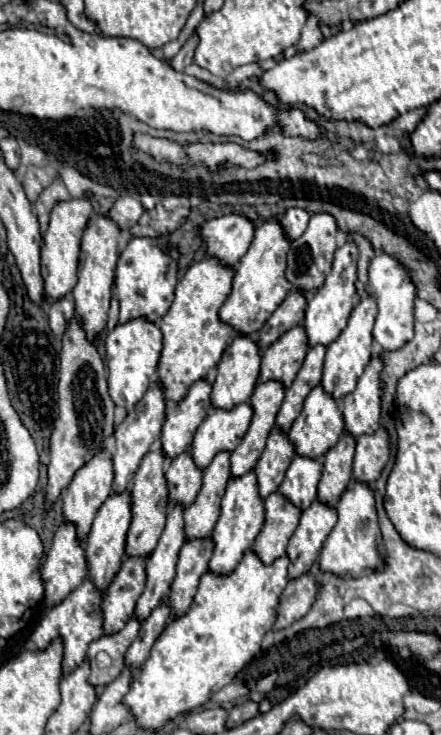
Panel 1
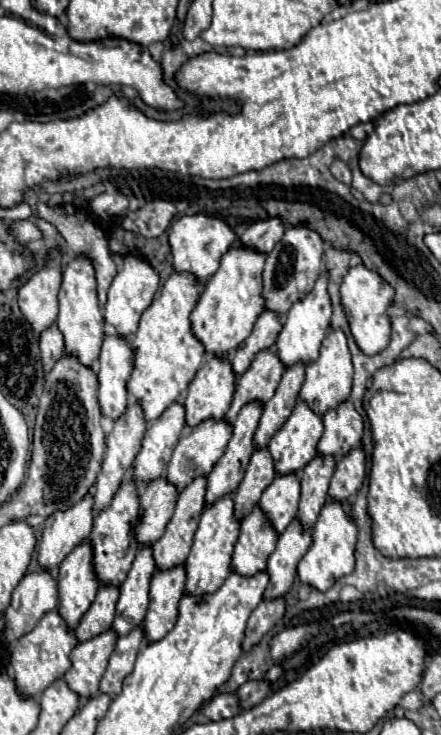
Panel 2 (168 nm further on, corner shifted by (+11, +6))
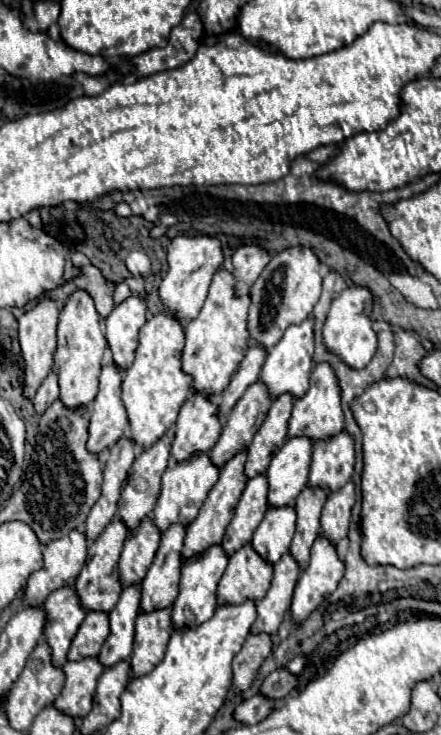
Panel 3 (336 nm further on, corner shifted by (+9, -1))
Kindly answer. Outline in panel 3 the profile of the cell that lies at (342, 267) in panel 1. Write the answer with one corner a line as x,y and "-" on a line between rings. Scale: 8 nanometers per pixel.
307,319
301,325
291,325
283,335
283,339
267,353
259,381
267,387
269,397
277,399
283,393
289,393
295,399
303,397
303,393
307,393
309,375
313,367
311,357
313,357
313,321

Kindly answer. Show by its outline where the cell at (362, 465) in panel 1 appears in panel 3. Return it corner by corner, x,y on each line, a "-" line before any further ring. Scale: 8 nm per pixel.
349,481
343,489
331,493
327,503
323,505
321,515
321,535
325,535
333,545
337,545
343,537
347,537
351,507
355,503
355,489

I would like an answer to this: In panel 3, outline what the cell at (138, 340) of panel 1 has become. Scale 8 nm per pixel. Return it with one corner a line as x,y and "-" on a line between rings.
115,363
107,365
99,377
99,393
95,397
93,409
89,411
89,439
87,449
99,455
103,449
115,445
127,435
127,413
121,401
121,379
123,373

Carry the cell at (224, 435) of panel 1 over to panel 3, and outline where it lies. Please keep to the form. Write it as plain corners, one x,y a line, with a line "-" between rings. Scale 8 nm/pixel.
193,455
185,463
171,463
161,477
161,491
159,491
159,497
157,497
153,515
151,515
157,529
163,533
173,523
181,523
187,527
197,517
197,513
199,513
207,493
215,485
217,477
219,477
219,469
211,463
209,455

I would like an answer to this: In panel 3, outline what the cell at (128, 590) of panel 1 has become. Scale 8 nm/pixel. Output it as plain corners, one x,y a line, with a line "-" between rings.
87,613
83,625
79,625
75,641
71,641
67,659
81,661
83,657
97,657
107,635
109,635
107,613

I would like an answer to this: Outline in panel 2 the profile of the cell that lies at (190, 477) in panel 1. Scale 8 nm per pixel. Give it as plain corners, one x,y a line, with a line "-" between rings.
165,476
145,482
141,486
141,520
135,530
139,544
153,544
161,538
169,518
173,516
177,496
177,486
169,482

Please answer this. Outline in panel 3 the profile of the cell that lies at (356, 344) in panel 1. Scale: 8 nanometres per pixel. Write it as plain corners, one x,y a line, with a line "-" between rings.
319,363
311,371
311,387
305,397
293,403
293,413
287,425
289,437
307,437
311,441
321,441
327,437
335,437
335,433
343,431
343,411
341,411
341,391
333,369
327,363

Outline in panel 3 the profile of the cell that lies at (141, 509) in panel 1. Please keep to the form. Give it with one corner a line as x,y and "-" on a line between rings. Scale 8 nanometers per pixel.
117,519
107,525
107,529
95,539
95,543
89,545
87,561
81,569
81,575
77,577
77,583
75,583
75,593
79,593
79,601
83,601
83,609
109,613
115,607
115,603
119,601
123,587
119,583
117,563
119,563
119,555
121,555
125,539
127,539
127,527
121,519

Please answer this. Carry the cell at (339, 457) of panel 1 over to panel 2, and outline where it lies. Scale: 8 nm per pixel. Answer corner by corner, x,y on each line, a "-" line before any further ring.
317,454
301,470
301,500
299,500
299,518
305,528
311,528
327,502
329,480
335,470
335,456

